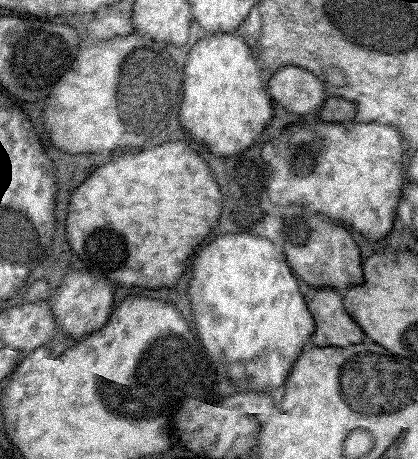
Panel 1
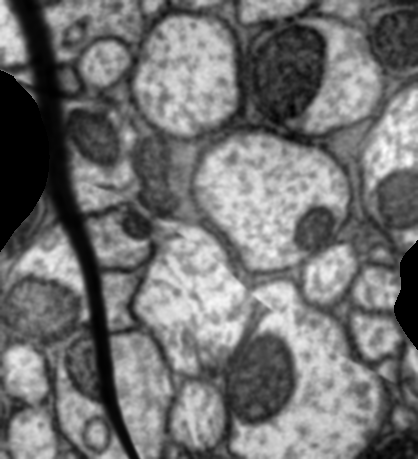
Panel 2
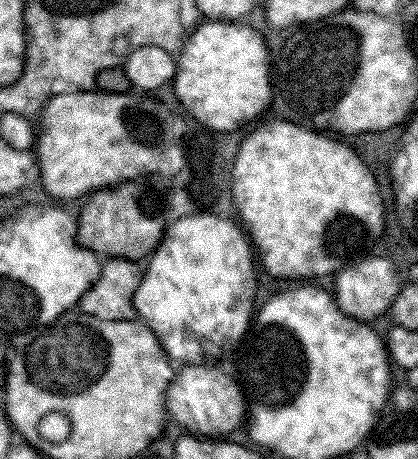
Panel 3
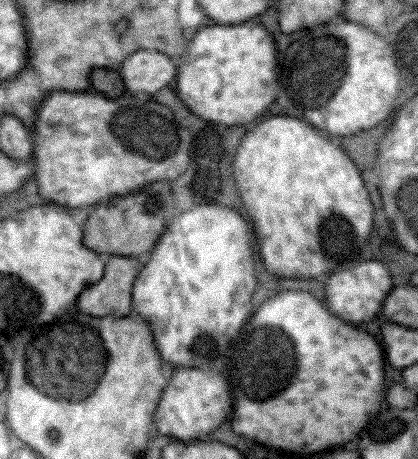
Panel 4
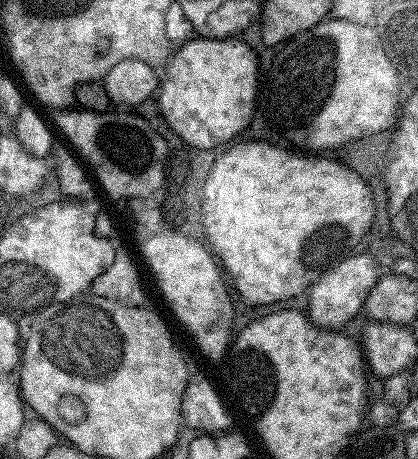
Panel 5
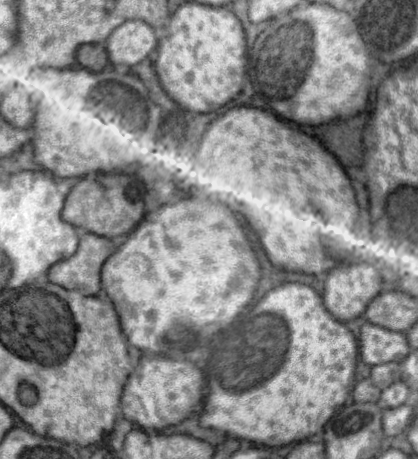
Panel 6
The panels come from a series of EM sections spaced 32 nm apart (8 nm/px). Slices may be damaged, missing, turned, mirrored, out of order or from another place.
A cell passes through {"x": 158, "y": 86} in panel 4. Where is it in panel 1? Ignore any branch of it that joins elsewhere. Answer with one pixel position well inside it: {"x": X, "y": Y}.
{"x": 298, "y": 90}

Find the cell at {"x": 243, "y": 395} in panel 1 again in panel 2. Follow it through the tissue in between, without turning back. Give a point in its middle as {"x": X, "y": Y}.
{"x": 201, "y": 416}

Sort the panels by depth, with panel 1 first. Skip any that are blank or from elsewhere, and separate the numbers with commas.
1, 3, 2, 5, 6, 4

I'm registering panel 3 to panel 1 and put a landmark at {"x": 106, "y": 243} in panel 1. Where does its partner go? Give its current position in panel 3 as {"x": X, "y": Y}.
{"x": 345, "y": 230}

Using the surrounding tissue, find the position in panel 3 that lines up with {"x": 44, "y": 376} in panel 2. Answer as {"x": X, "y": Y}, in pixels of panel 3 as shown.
{"x": 0, "y": 369}

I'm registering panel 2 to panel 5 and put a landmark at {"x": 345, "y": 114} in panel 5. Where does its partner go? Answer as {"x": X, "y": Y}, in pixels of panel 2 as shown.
{"x": 329, "y": 106}

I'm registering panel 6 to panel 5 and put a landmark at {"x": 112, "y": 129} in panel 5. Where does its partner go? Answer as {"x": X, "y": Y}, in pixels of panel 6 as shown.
{"x": 108, "y": 87}

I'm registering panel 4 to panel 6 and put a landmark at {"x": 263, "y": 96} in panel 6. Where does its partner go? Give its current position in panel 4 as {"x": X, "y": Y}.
{"x": 299, "y": 105}

